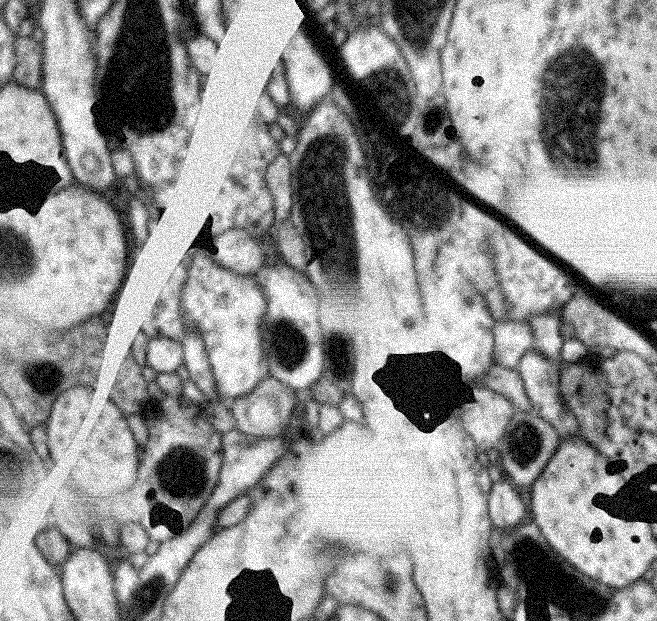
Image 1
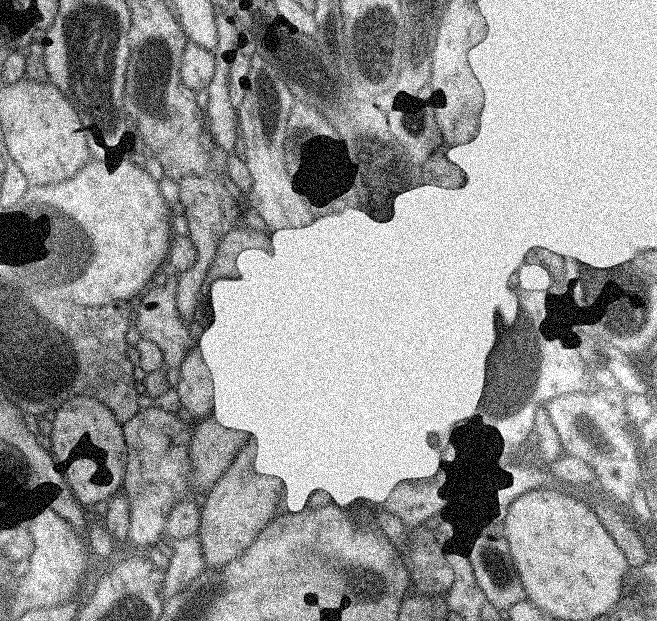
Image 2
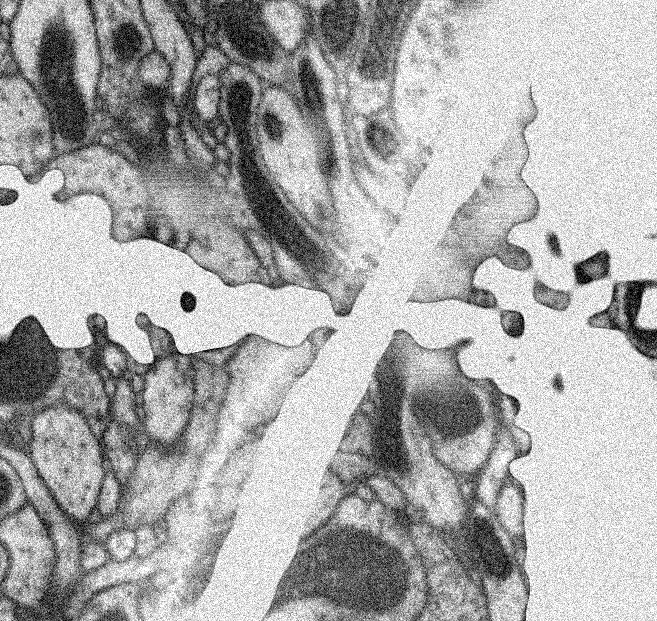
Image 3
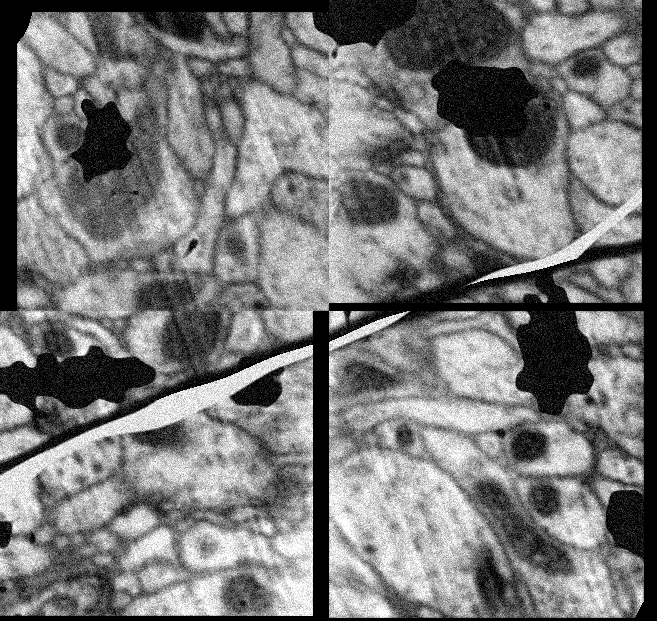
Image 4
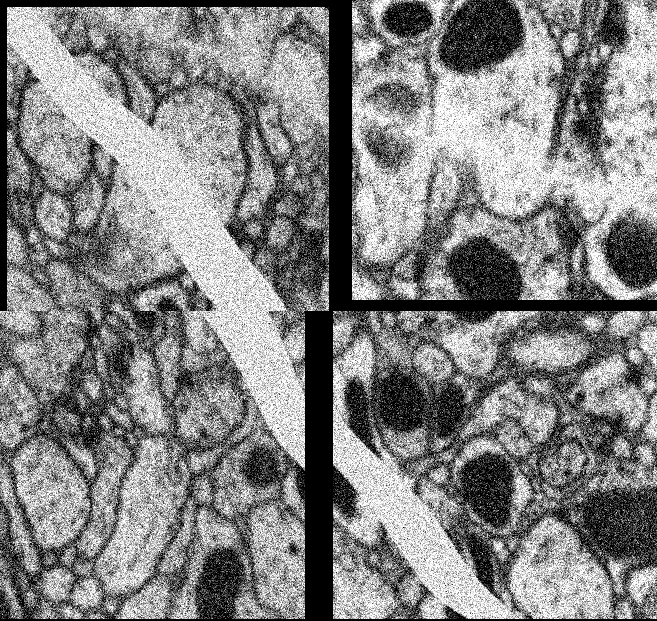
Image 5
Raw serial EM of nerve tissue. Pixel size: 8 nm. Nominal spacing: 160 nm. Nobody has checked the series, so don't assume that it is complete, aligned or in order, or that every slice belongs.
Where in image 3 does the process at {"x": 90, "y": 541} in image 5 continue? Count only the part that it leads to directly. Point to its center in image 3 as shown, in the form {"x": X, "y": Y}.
{"x": 125, "y": 410}

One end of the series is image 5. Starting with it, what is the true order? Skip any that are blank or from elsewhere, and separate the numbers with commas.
5, 4, 3, 2, 1

